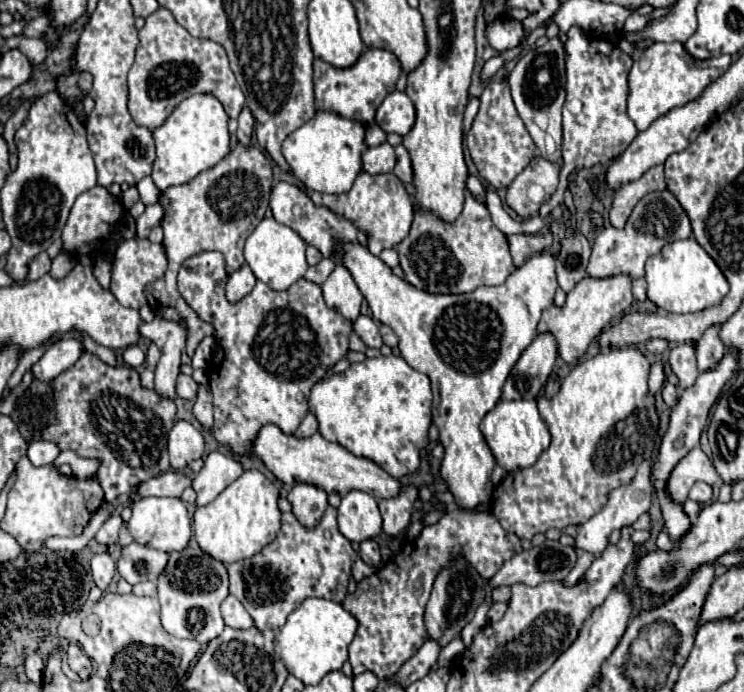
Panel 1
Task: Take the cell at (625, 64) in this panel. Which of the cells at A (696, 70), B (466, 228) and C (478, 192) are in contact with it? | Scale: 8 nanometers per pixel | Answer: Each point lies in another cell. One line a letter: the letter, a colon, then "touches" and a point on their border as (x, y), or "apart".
A: touches (628, 97)
B: touches (493, 222)
C: touches (485, 194)

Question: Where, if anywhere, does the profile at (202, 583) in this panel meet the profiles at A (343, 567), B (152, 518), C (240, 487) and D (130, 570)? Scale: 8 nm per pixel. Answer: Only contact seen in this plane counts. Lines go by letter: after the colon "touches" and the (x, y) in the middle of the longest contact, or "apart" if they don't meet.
A: touches (228, 578)
B: touches (183, 548)
C: touches (207, 552)
D: touches (163, 568)

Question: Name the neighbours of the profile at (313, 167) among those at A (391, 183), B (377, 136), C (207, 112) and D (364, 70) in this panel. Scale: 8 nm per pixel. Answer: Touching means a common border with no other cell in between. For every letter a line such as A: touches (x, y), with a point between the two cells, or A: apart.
A: touches (341, 192)
B: touches (365, 137)
C: apart
D: touches (342, 115)

